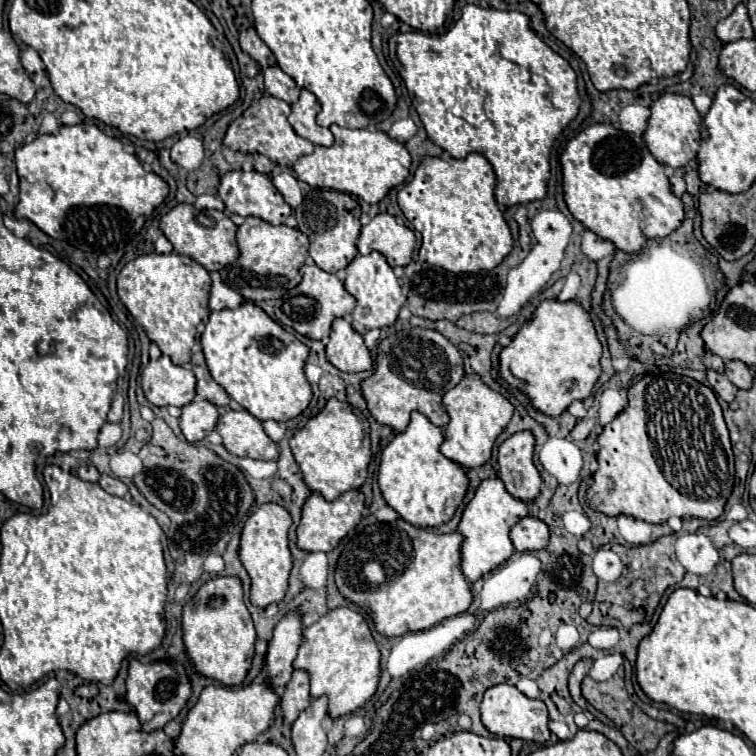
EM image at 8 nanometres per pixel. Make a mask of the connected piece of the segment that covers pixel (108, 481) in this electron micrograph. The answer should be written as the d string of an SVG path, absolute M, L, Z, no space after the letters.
M102 475L100 481L98 481L98 485L100 485L104 491L108 491L110 495L116 495L116 497L124 497L124 495L128 493L128 487L126 487L120 479L116 479L116 477L112 477L112 475Z

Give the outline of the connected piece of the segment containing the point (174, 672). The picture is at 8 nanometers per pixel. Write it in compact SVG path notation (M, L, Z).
M138 661L130 663L126 679L126 701L138 715L144 733L162 729L170 719L174 719L182 711L188 697L190 697L190 683L186 677L186 669L182 665L176 667L170 661L156 661L148 665L142 665Z

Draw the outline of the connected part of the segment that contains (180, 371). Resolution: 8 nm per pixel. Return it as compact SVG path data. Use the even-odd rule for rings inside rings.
M166 355L150 361L142 371L142 389L146 399L156 407L188 405L196 391L196 377L190 369L174 365Z

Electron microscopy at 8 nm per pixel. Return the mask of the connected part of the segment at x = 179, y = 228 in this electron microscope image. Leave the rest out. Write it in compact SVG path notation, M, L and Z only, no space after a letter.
M180 203L160 219L160 229L174 245L174 251L200 263L206 271L220 271L238 257L236 225L222 211L198 211L194 205Z

